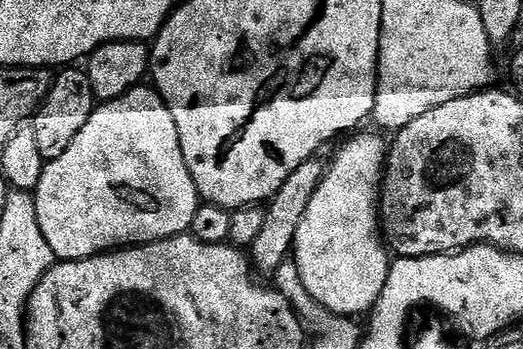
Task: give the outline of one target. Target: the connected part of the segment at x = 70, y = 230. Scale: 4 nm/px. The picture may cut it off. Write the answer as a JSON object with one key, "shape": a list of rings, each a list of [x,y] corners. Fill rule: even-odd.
{"shape":[[[148,85],[135,87],[120,99],[109,99],[97,106],[70,149],[62,157],[45,162],[42,181],[38,181],[34,194],[42,237],[46,237],[46,245],[60,261],[88,259],[91,255],[185,234],[202,202],[182,157],[178,125],[174,125],[174,117],[170,117],[170,109],[159,91]]]}

